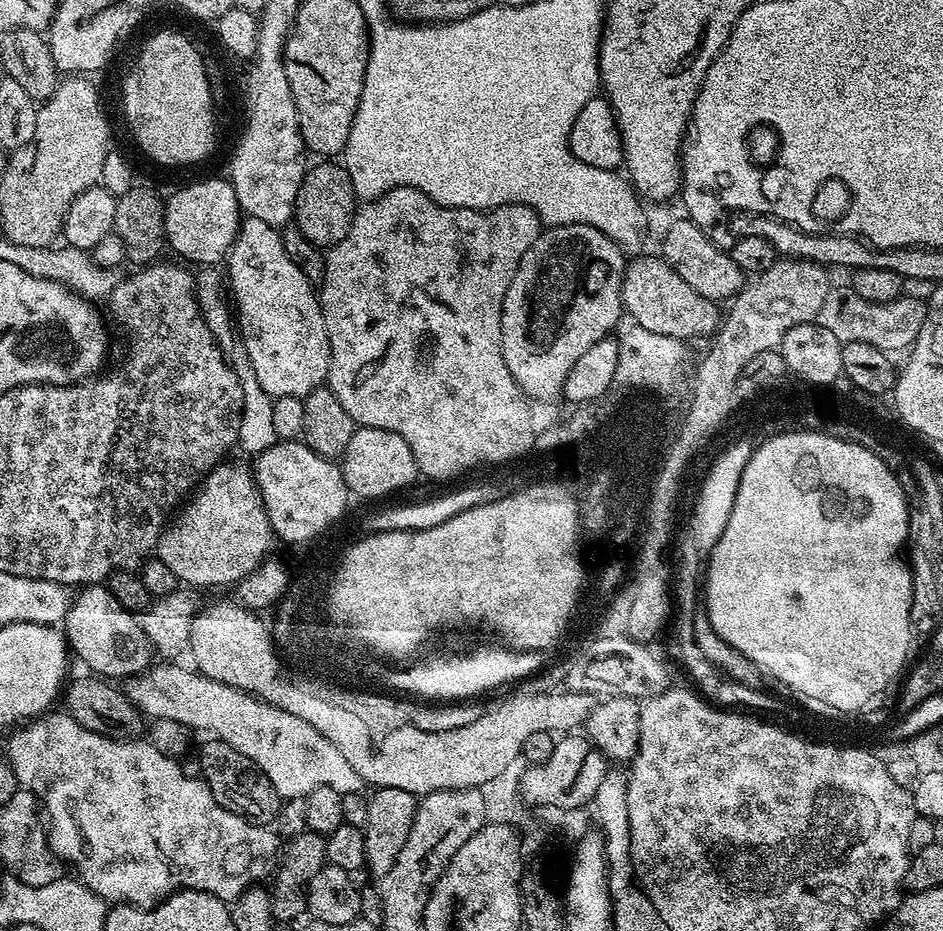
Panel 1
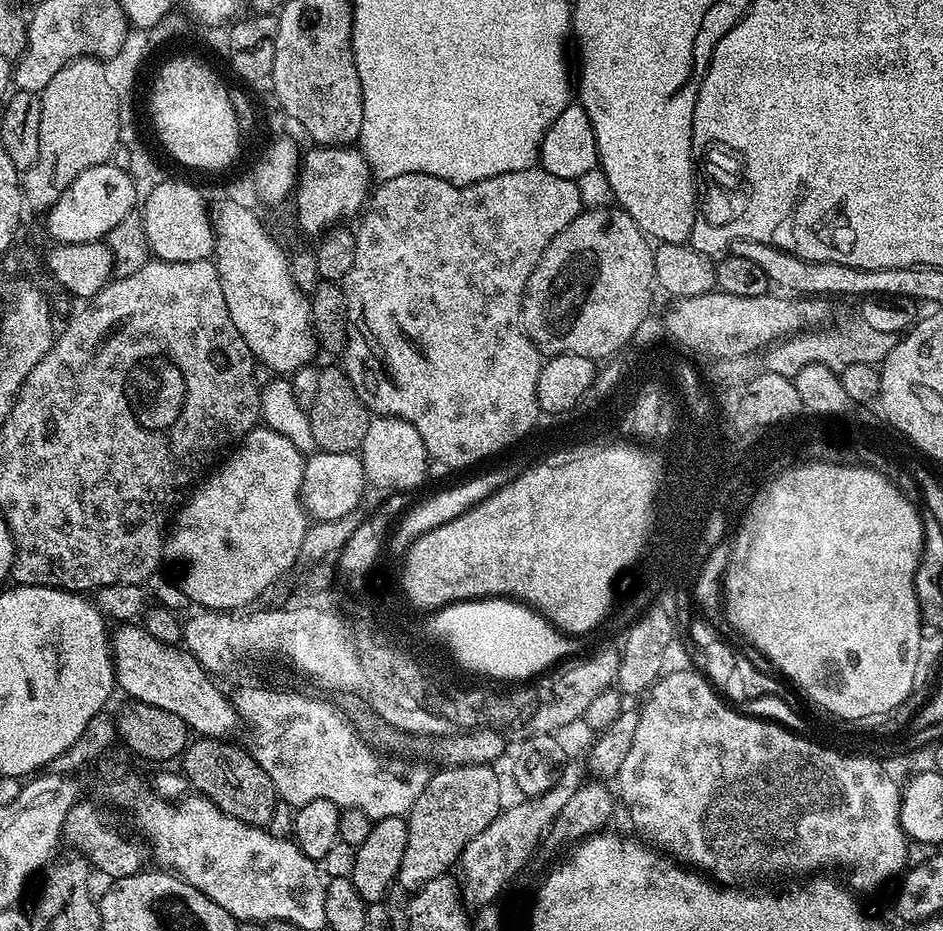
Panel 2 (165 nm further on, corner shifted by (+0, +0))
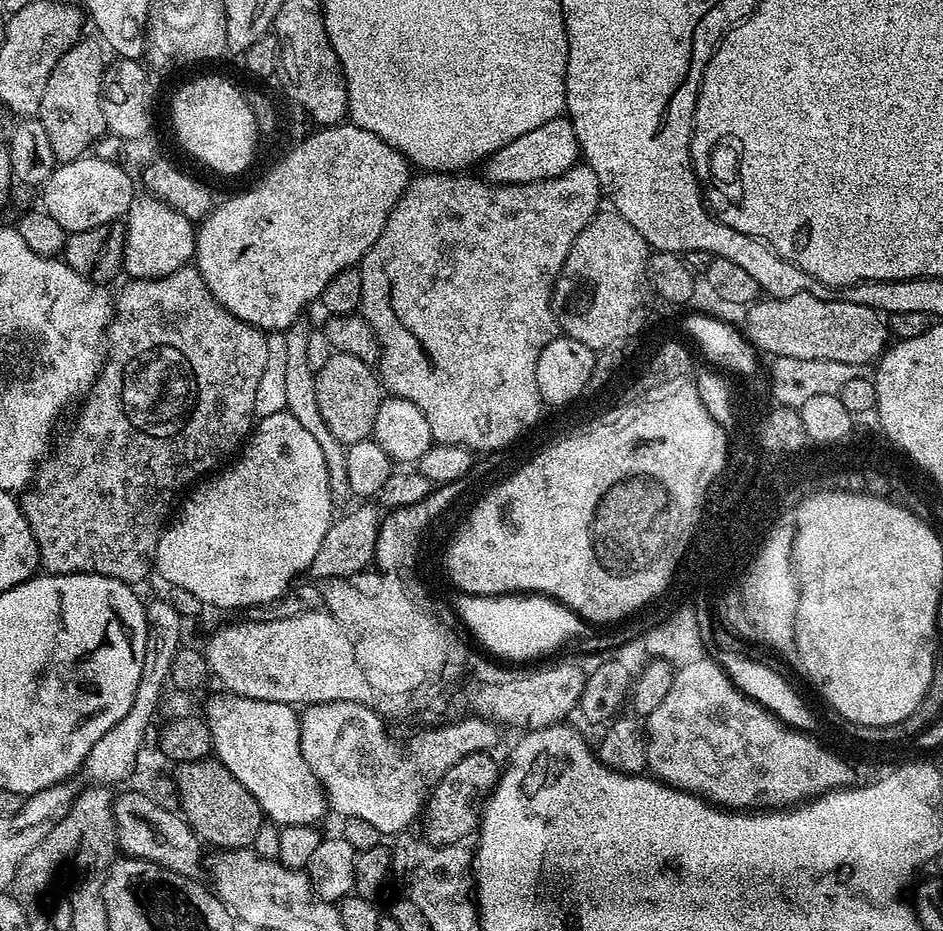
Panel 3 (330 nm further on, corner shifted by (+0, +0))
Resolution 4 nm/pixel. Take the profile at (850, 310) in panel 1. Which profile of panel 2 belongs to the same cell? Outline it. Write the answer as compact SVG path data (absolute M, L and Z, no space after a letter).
M859 318L846 321L841 328L832 327L808 330L771 345L759 357L759 367L770 374L794 378L798 370L802 370L802 366L807 364L821 364L837 370L855 364L879 365L890 354L890 350L894 350L898 339L897 333L886 334L883 330L874 330L874 326L869 326L865 320Z

